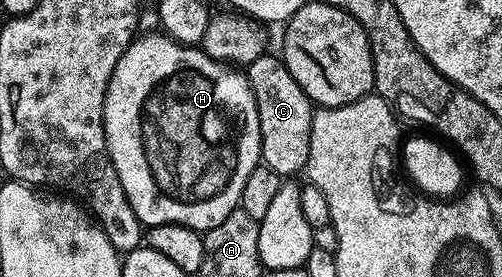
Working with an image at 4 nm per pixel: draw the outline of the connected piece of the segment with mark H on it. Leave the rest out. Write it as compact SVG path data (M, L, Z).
M142 34L130 41L124 50L120 62L116 62L116 70L112 70L112 78L108 82L108 90L104 98L104 134L108 154L112 158L112 166L120 178L120 186L124 186L124 194L143 226L156 224L183 224L195 228L205 234L212 226L220 226L228 214L239 207L244 190L244 182L248 182L248 174L260 163L262 147L260 146L260 114L256 110L256 98L252 94L252 86L246 81L245 71L223 61L212 59L201 47L189 44L178 44L171 36L165 34Z

